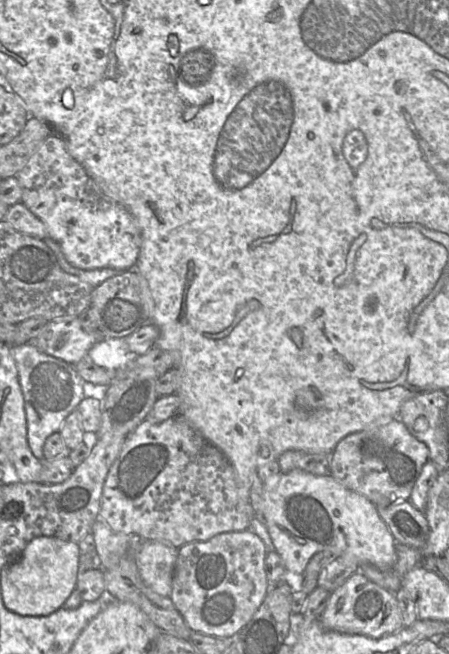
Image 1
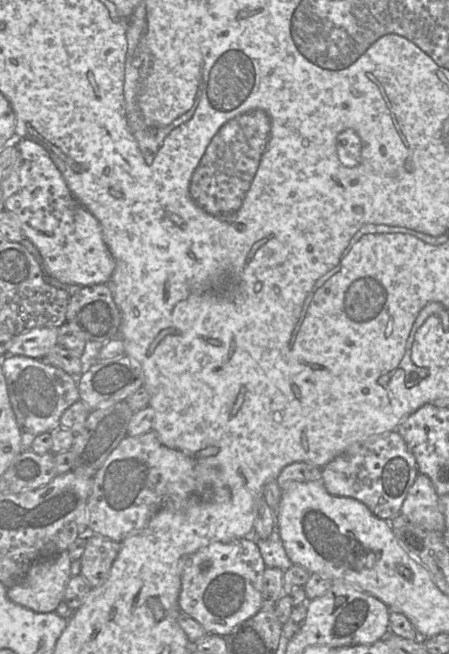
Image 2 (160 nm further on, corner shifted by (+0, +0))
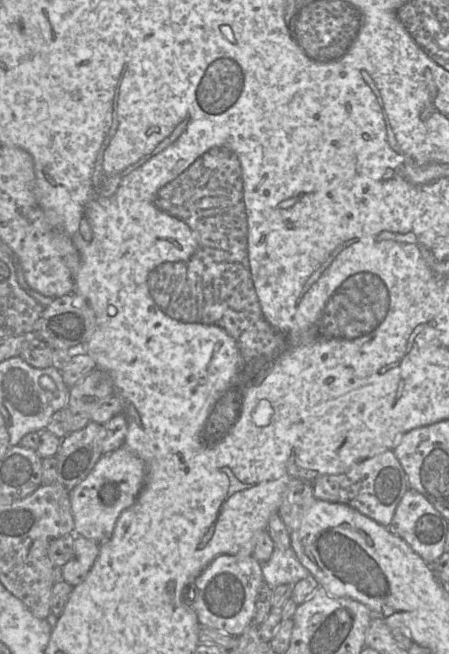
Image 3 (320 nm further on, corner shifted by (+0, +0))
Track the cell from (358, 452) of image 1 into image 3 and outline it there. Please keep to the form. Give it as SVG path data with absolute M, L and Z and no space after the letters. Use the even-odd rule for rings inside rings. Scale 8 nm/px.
M385 450L368 457L341 474L324 475L313 483L313 496L318 500L346 504L361 514L389 527L396 507L409 489L407 476L393 450Z

